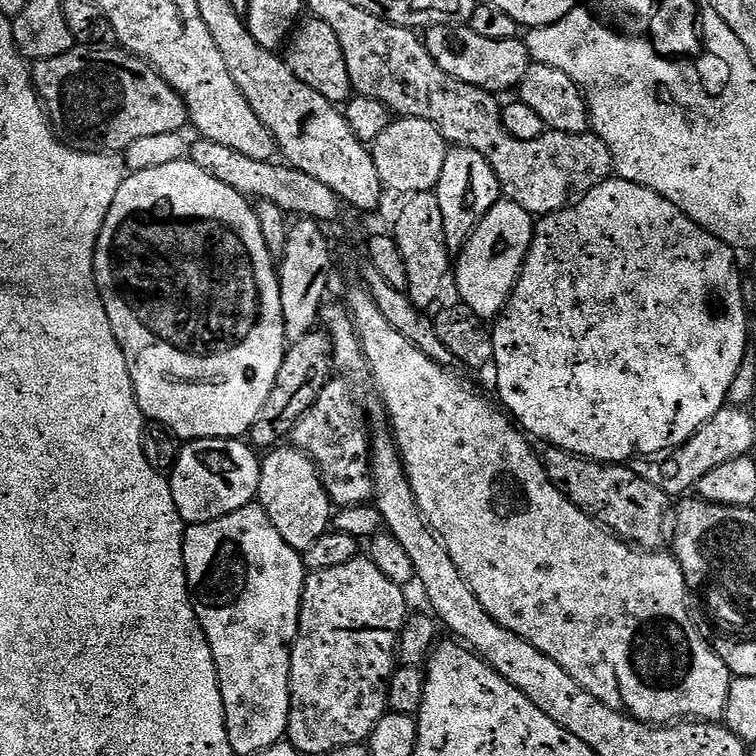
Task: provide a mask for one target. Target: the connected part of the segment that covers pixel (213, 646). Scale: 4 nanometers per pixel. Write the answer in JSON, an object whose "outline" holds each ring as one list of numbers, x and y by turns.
{"outline":[[253,502,242,510,234,510,234,514,226,514,222,518,211,520,205,524,185,527,184,569,188,575,188,593,192,595,192,609,206,634,210,650,214,654,216,673,220,679,220,693,224,704,232,704,232,712,236,712,236,700,232,700,232,688,240,688,240,684,244,684,244,688,248,688,248,680,260,680,260,692,264,692,264,696,260,696,260,692,256,692,256,696,252,696,252,688,248,688,248,696,244,696,244,700,256,700,256,704,260,704,260,708,268,708,268,716,272,716,272,732,276,732,276,720,284,720,284,711,290,707,288,679,292,669,292,646,296,642,296,635,300,629,300,607,302,606,302,594,306,579,303,555,288,545,286,538,282,538,282,534,278,534,274,522,270,522,270,518,264,513,259,503]]}

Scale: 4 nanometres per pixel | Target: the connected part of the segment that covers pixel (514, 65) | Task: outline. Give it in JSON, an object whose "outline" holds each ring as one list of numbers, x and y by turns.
{"outline":[[472,26,430,28,423,33,422,39,430,58,443,72,450,74,456,80,466,82,470,86,478,86,493,94,508,92,511,88,512,91,519,89,520,83,524,81,534,63,523,39,482,38,482,34,478,34]]}

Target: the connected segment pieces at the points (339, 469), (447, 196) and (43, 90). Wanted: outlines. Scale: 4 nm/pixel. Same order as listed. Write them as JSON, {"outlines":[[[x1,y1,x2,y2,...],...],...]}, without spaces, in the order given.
{"outlines":[[[329,379,316,403,308,407,308,413,297,422,296,429,292,431,290,437,291,443,307,454,319,468,324,489,328,491,328,497,331,498,333,505,340,510,367,505,374,496,374,452,372,448,368,449,368,424,364,421,364,412,360,409,351,386,344,380,347,379]],[[453,147,446,154,446,166,442,166,442,178,434,189,438,206,442,206,442,226,446,230,446,246,456,254,468,243,482,218,502,199,500,183,486,158,469,148]],[[73,46,66,54,58,54,58,58,46,58,45,60,35,61,31,65,32,83,36,85,36,93,40,96,40,102,48,113,49,120,52,121,53,129,69,148,77,148,80,152,103,152,105,154,123,154,130,146,130,142,138,142,138,138,151,138,158,134,183,133,189,123,188,108,184,105,183,97,169,87,168,83,152,69,152,65,140,59,139,56,125,52,119,47,113,46]]]}

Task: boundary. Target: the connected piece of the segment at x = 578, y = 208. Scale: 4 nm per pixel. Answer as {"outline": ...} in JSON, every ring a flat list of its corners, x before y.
{"outline":[[619,178,603,180,601,184,594,186,594,190,579,197,571,206,560,212,551,212,548,216,539,217,534,224,532,244,528,248,524,266,495,321,497,324,493,323,490,328,494,346,492,364,494,369,496,368,496,388,500,391,501,402,508,407,507,415,529,437,537,436,538,439,553,444,553,449,569,452,574,457,590,460,594,464,624,466,632,462,628,460,634,459,635,456,663,457,673,450,683,449,703,424,709,424,726,407,722,402,722,384,726,384,726,342,722,342,722,328,726,332,726,326,704,328,704,324,706,286,718,286,720,292,728,296,724,298,728,302,732,300,732,296,736,298,732,290,740,289,730,288,730,284,722,286,722,276,730,276,730,266,726,266,724,262,730,264,732,252,733,249,723,244,717,236,712,236,705,228,699,228,686,213,678,210,674,202,662,198,646,186,638,186,634,182,626,182]]}

